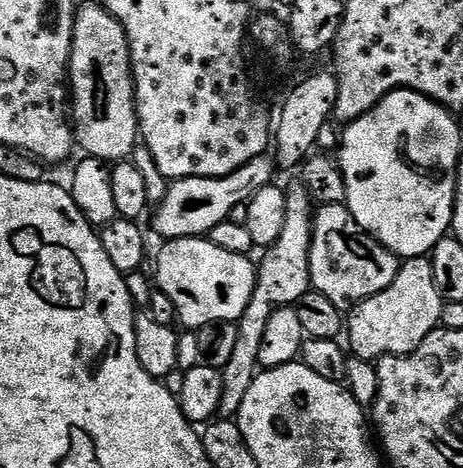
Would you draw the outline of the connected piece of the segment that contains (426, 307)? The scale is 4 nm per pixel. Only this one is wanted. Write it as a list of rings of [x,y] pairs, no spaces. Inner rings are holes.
[[[409,257],[394,275],[394,283],[386,291],[378,291],[370,299],[361,301],[351,310],[346,321],[347,344],[352,344],[351,352],[363,361],[373,363],[381,357],[407,355],[413,353],[440,325],[440,312],[445,301],[440,297],[438,287],[434,287],[434,271],[428,257]]]

